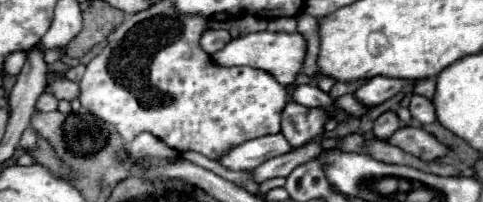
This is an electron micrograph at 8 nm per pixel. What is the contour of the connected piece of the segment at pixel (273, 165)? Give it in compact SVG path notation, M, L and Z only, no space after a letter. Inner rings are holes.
M312 140L288 154L282 154L282 156L276 156L276 158L270 158L266 160L264 164L260 164L256 170L252 170L254 178L258 182L264 182L268 178L274 178L274 176L288 176L296 166L312 160L318 156L318 152L322 152L322 142L320 140Z

